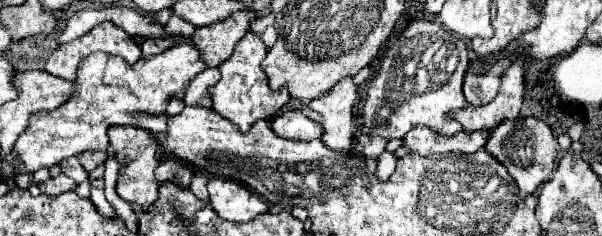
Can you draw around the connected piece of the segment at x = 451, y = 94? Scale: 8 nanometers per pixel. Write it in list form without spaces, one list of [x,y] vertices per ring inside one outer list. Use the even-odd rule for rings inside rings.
[[[416,20],[412,22],[396,40],[392,40],[392,44],[388,46],[388,52],[380,64],[380,68],[374,72],[374,78],[368,84],[368,92],[366,92],[366,100],[364,100],[364,132],[368,136],[382,136],[382,138],[402,138],[410,128],[424,124],[432,130],[436,130],[438,134],[444,136],[452,136],[456,132],[460,132],[460,122],[452,122],[448,118],[450,112],[460,110],[464,106],[468,106],[464,92],[462,92],[462,82],[464,82],[464,74],[466,68],[470,64],[470,56],[468,56],[468,46],[464,40],[460,38],[452,38],[452,46],[456,46],[456,54],[460,54],[460,66],[456,66],[456,70],[452,70],[452,78],[448,78],[448,82],[444,82],[444,86],[440,86],[440,90],[432,90],[432,94],[416,94],[416,98],[408,98],[408,102],[396,102],[396,106],[388,106],[388,90],[384,90],[384,86],[388,86],[388,66],[392,66],[392,58],[396,58],[396,50],[400,50],[400,42],[404,42],[404,38],[412,38],[412,34],[440,34],[440,38],[444,38],[444,28],[442,26],[428,26],[428,20]]]

